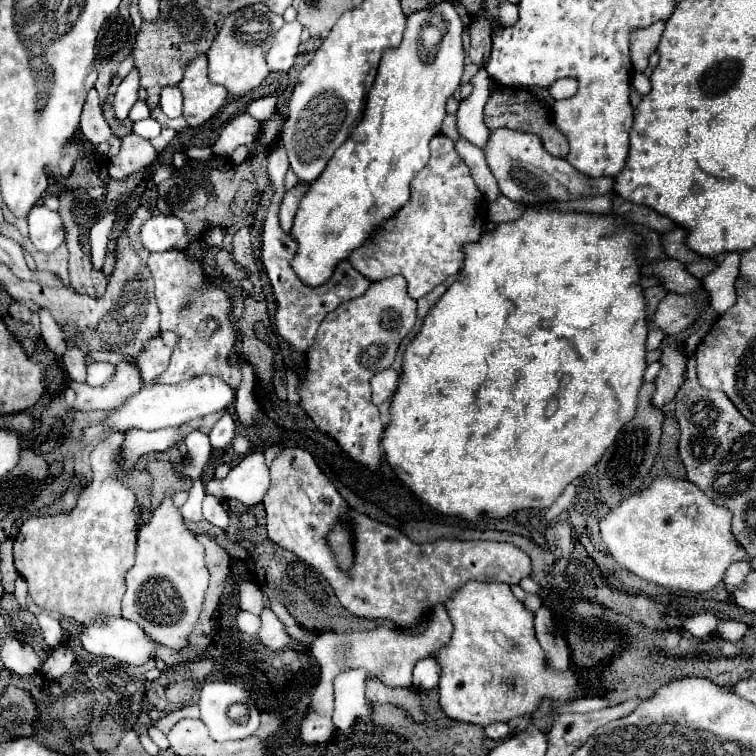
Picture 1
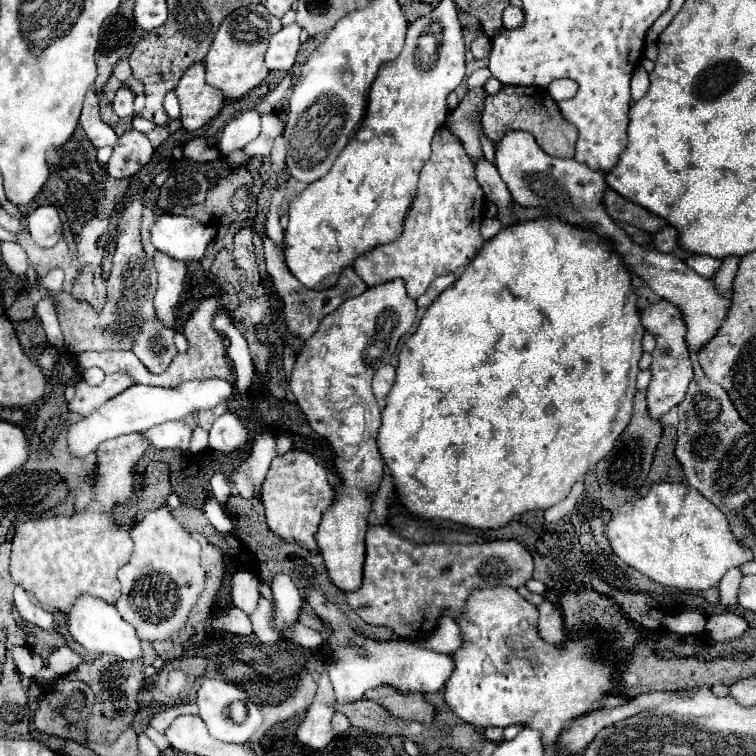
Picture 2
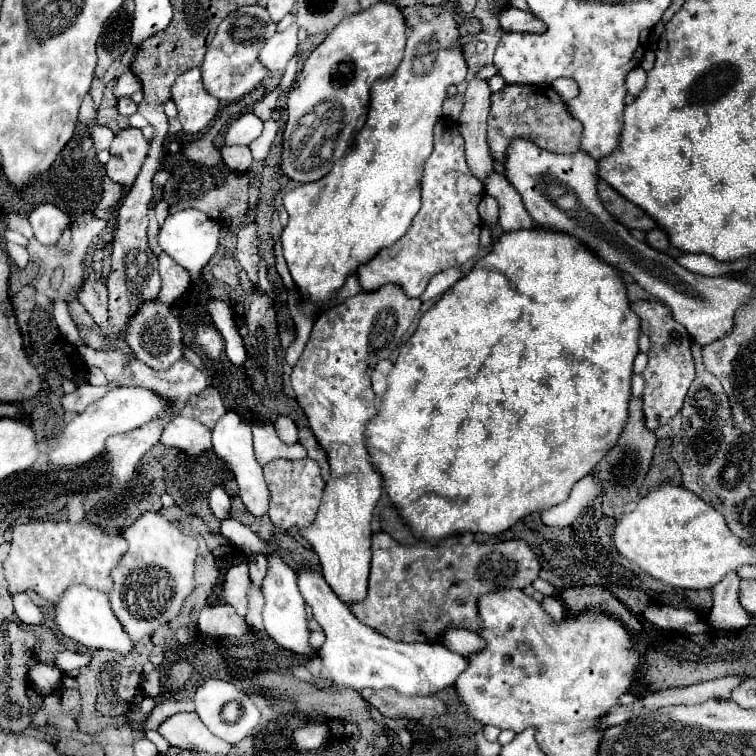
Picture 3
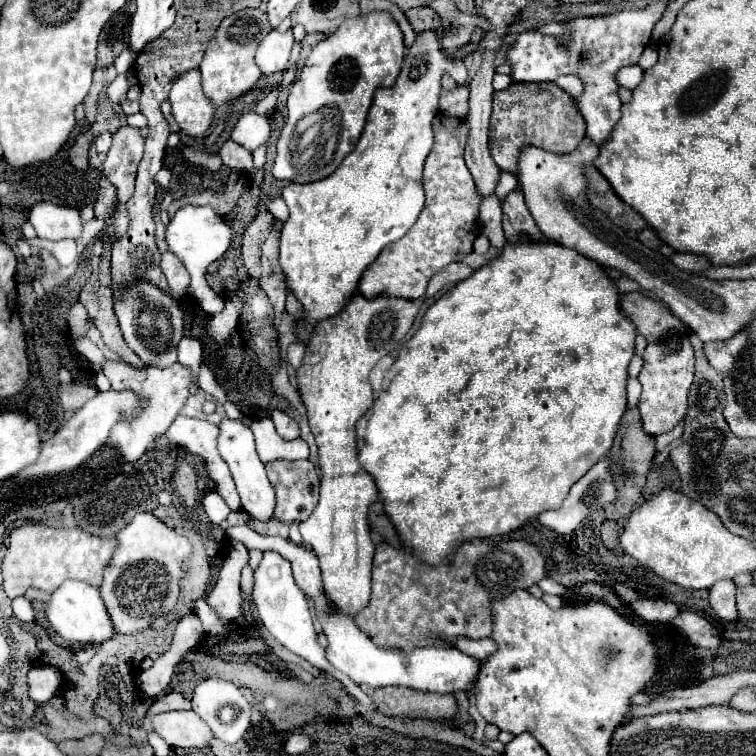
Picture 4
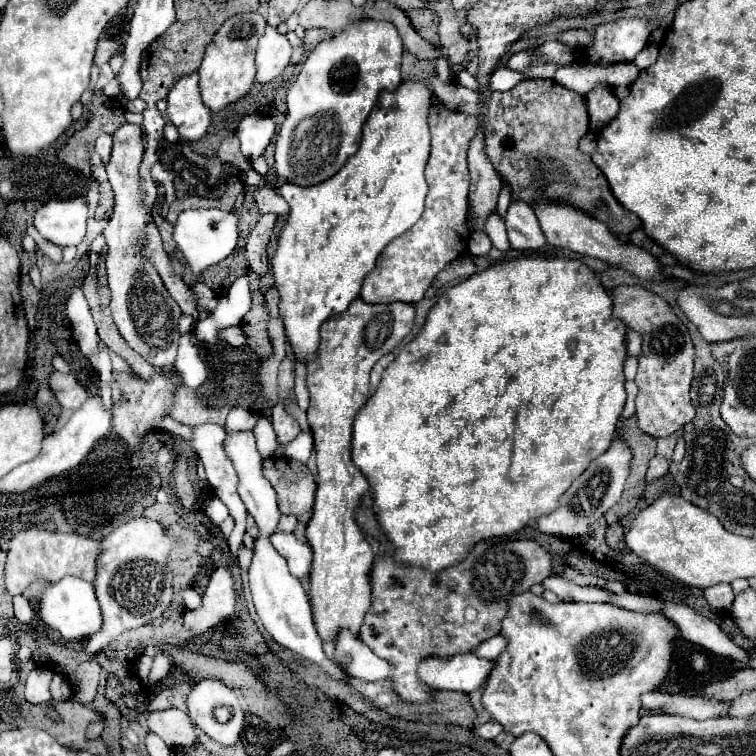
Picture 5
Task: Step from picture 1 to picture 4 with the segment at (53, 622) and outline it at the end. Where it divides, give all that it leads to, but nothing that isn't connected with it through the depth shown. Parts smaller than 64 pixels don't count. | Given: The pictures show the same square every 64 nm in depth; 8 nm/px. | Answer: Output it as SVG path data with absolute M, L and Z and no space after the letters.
M24 596L20 598L14 598L12 602L12 608L14 608L14 616L22 622L34 622L36 620L36 610L32 606L32 602Z

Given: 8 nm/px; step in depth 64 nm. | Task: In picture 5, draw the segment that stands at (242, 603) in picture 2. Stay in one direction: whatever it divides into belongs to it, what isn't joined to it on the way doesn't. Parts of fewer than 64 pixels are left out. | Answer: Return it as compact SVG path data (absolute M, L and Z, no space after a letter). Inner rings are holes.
M198 424L198 426L192 426L192 448L196 450L196 454L200 456L202 464L204 464L204 470L206 470L206 476L208 476L208 482L210 486L214 488L214 494L228 506L230 510L230 516L236 520L236 526L228 538L228 546L230 546L230 554L232 554L232 568L234 564L238 564L238 550L242 546L242 538L244 538L244 532L246 532L246 508L236 492L236 472L232 468L232 462L224 456L224 450L222 450L222 444L224 444L224 428L222 426L214 426L214 424ZM230 564L220 566L202 596L202 608L184 614L184 628L190 632L190 638L206 634L212 626L222 624L236 612L236 588Z

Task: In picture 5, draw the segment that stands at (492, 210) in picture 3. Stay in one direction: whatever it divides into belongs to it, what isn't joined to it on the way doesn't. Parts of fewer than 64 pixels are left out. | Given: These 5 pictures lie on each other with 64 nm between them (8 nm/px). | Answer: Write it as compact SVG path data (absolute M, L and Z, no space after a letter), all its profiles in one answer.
M490 212L490 216L486 218L482 230L488 234L488 238L492 240L492 246L494 248L498 248L502 252L508 252L510 250L506 228L504 228L504 222L502 222L502 218L500 218L498 212Z

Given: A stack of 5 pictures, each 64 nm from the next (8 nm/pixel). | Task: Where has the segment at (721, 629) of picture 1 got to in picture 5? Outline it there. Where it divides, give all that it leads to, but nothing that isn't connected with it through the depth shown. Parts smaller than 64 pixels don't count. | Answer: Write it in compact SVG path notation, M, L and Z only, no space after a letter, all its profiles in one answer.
M722 582L722 584L716 584L716 586L710 586L706 588L706 600L709 605L716 606L716 609L721 612L728 612L732 608L732 602L734 602L734 590L730 584Z

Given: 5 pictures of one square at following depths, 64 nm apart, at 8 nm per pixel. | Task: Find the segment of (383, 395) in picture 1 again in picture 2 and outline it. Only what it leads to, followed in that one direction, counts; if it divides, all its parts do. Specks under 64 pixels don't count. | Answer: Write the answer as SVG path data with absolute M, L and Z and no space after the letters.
M390 364L380 366L380 370L376 370L376 374L374 374L374 398L384 400L390 392L394 380L396 380L396 368Z

